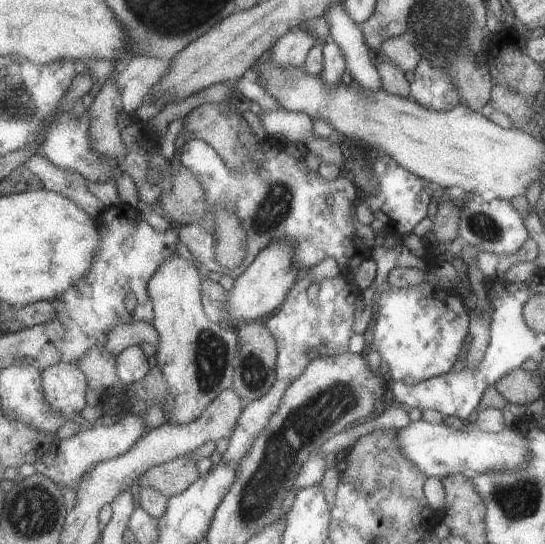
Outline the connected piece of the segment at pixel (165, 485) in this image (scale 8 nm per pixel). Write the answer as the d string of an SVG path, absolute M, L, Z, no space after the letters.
M180 456L146 470L138 483L140 486L161 491L171 498L183 494L200 477L196 462L188 456Z

